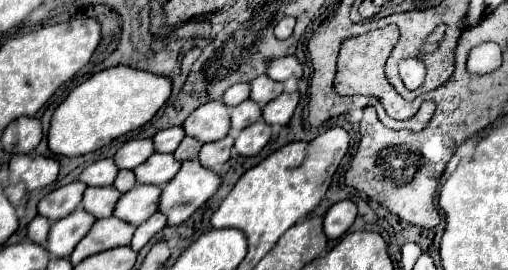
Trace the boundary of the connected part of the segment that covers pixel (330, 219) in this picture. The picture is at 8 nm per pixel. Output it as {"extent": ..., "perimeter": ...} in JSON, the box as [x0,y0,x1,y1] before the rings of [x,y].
{"extent":[323,201,357,239],"perimeter":[[[339,201],[335,203],[327,215],[325,215],[325,221],[323,221],[323,229],[325,229],[325,235],[329,239],[341,239],[347,229],[353,225],[357,217],[357,205],[353,201]]]}

